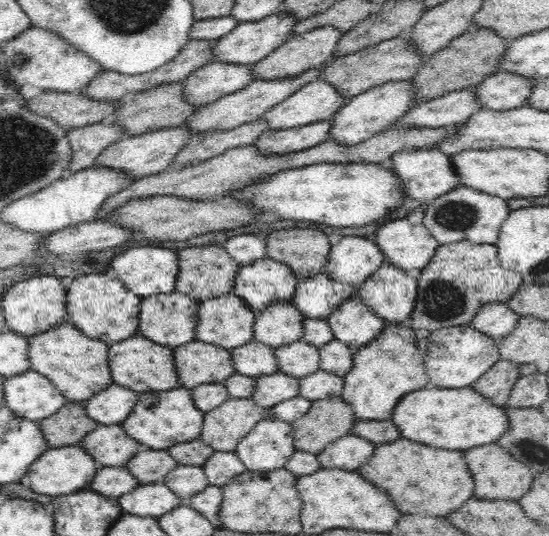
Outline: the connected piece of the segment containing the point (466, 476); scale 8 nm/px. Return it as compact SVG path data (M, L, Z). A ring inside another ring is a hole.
M397 439L393 443L377 445L373 457L367 463L362 463L356 472L363 479L371 481L375 487L389 493L389 497L399 507L399 511L419 513L423 517L449 515L473 495L473 487L475 487L461 451L445 451L445 449L441 451L407 439Z

